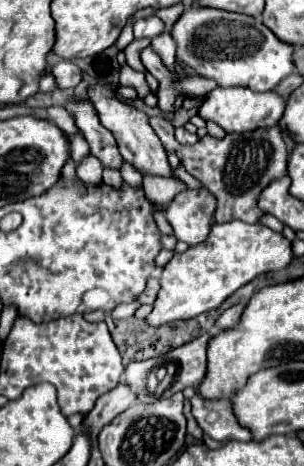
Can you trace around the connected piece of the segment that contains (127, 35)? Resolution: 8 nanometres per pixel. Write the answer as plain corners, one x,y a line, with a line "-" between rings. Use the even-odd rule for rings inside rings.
133,16
127,20
127,26
123,28
123,32
121,32
121,36
119,36
119,40
115,42
115,46
119,48
119,50
123,50
131,40
133,40

